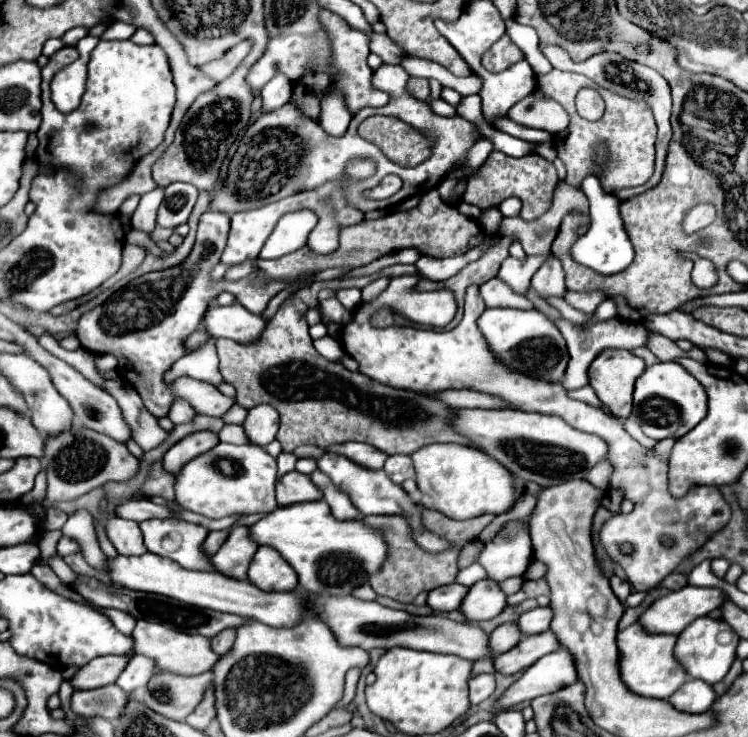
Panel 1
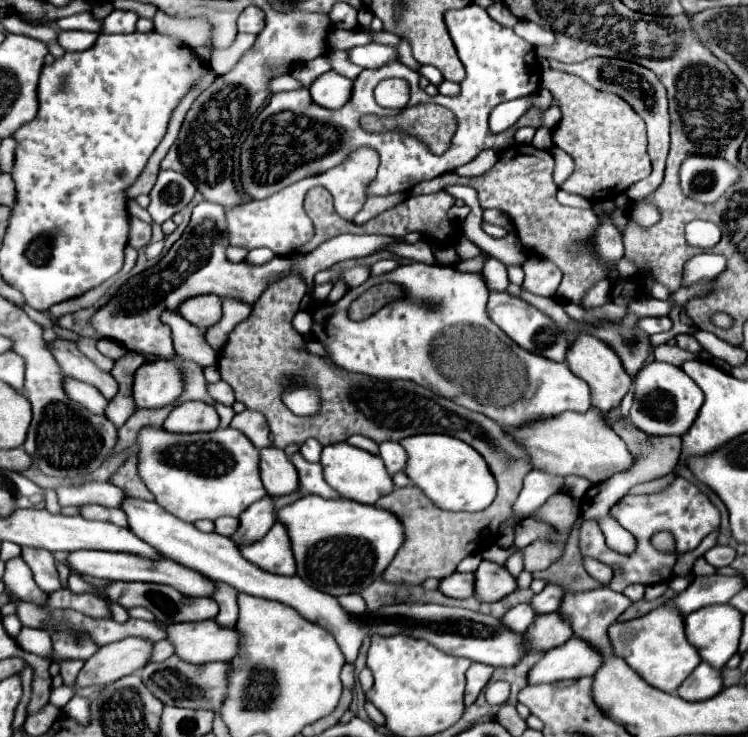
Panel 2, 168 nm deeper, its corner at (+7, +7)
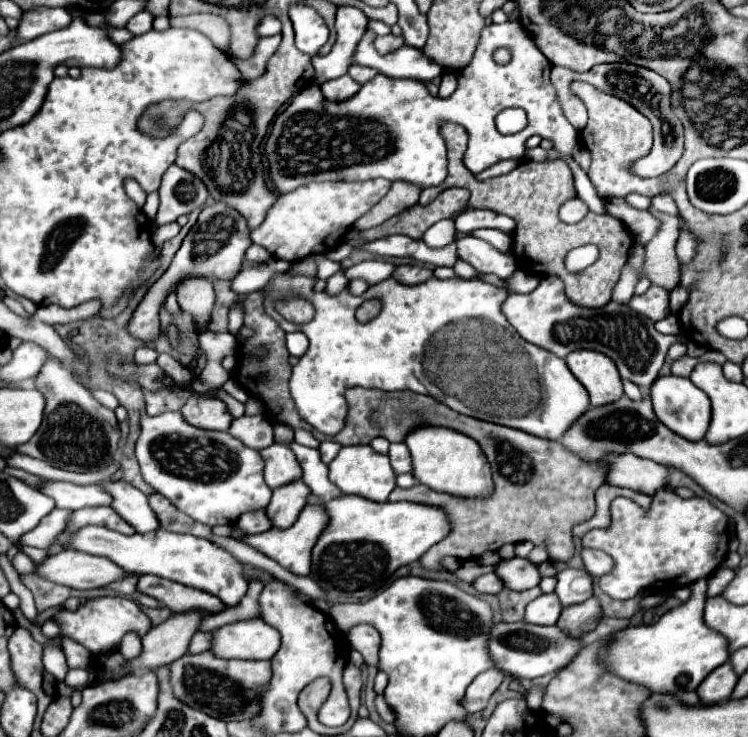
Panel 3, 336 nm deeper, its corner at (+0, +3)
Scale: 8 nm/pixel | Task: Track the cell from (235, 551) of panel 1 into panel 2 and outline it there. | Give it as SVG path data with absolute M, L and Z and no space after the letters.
M264 496L262 500L254 502L248 510L240 514L240 528L232 536L234 544L250 544L260 540L276 522L276 508L274 498Z

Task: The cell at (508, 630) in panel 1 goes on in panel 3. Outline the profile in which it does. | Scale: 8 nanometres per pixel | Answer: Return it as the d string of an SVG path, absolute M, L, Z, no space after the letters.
M541 594L525 610L525 622L537 626L553 626L561 614L561 604L555 594Z

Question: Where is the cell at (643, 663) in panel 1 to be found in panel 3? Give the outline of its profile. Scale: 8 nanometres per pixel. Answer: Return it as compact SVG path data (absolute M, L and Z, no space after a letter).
M697 580L691 584L691 598L665 612L657 622L647 626L627 626L615 632L599 652L599 662L603 664L605 672L635 684L643 684L645 688L651 688L651 692L679 694L693 692L709 672L727 662L727 640L721 634L709 630L703 622L707 598L705 582L707 580Z

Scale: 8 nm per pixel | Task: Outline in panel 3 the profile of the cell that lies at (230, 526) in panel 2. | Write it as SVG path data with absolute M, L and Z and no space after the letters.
M255 510L255 512L247 512L243 514L237 524L235 524L243 534L259 534L271 528L269 518L265 516L265 510Z

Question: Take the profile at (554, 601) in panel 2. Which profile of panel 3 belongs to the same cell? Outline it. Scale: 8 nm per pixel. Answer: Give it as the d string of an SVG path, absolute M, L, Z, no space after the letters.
M571 568L559 572L555 596L559 598L563 608L589 600L593 596L591 574L587 574L583 570L571 570Z

